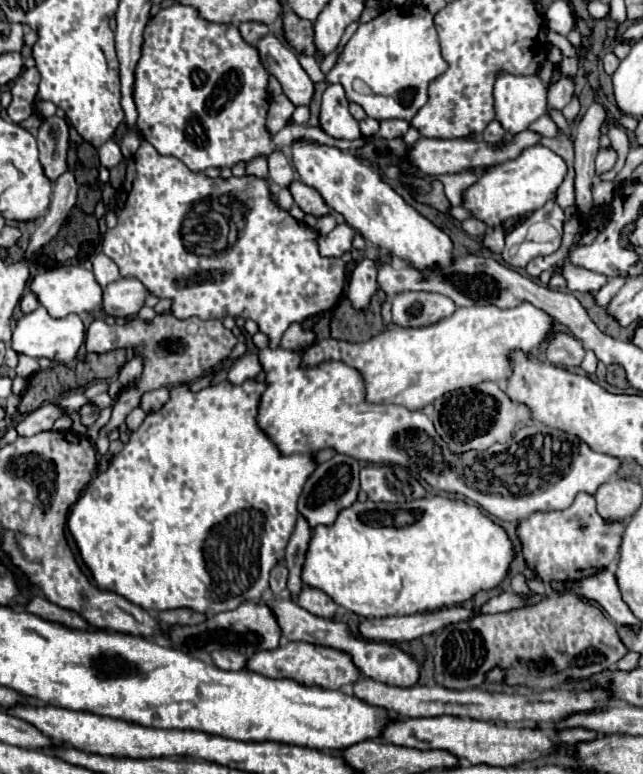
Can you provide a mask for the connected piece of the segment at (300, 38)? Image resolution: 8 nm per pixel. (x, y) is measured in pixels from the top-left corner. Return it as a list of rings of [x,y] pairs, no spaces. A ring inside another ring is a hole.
[[[285,7],[283,27],[285,27],[285,39],[289,41],[289,45],[293,47],[295,53],[303,53],[303,55],[315,55],[317,53],[315,31],[313,31],[311,21],[297,17],[295,13],[291,13],[291,9]]]

